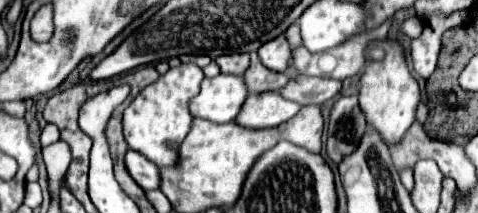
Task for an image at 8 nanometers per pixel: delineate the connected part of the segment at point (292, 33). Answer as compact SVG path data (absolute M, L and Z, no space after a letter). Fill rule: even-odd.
M293 24L293 26L289 26L289 28L287 28L285 38L287 38L287 42L289 42L291 50L295 50L295 48L299 48L299 46L303 44L303 42L301 42L301 34L299 34L299 26L297 26L297 24Z

